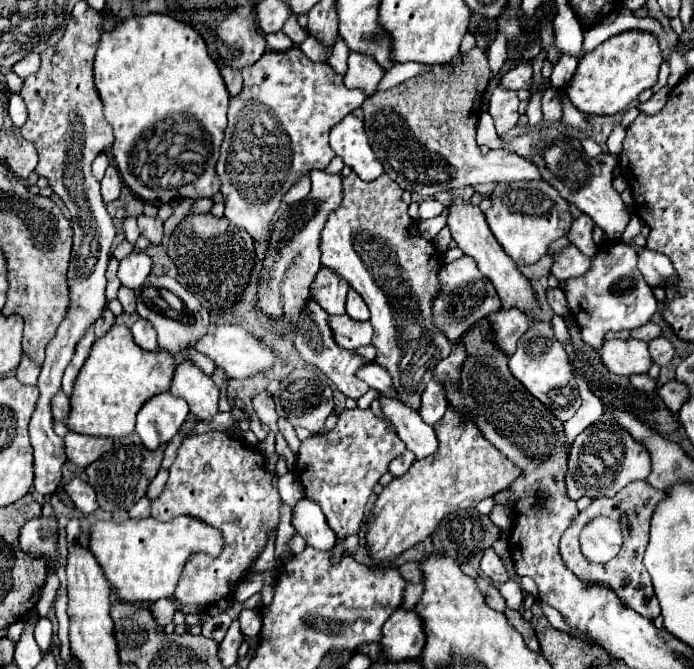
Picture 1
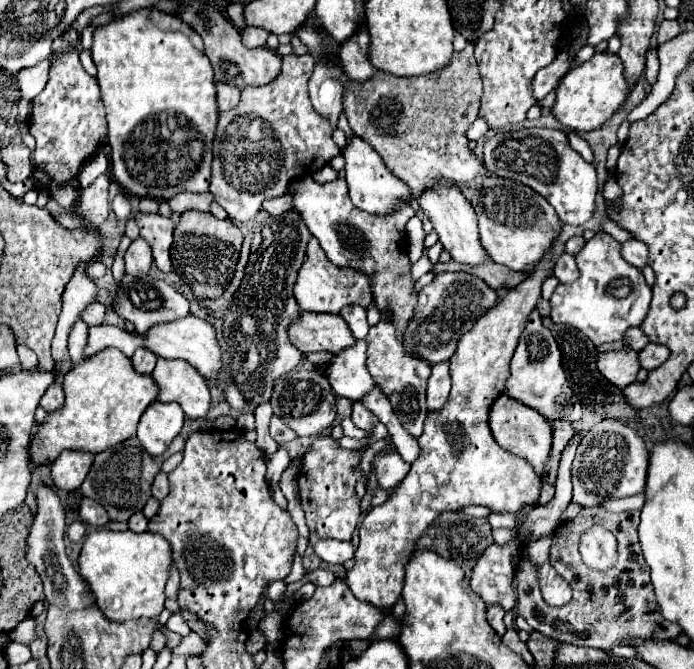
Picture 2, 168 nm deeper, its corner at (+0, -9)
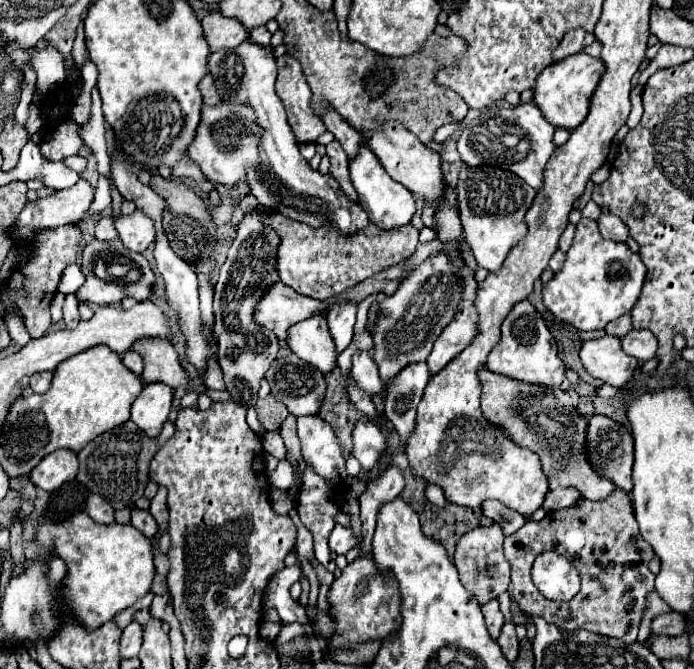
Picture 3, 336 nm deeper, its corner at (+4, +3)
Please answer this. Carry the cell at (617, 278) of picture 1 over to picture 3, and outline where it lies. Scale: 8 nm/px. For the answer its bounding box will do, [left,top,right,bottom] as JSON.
[544,218,646,330]

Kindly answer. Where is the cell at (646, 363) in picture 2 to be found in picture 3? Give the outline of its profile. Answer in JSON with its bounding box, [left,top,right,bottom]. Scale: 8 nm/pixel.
[622,330,658,362]

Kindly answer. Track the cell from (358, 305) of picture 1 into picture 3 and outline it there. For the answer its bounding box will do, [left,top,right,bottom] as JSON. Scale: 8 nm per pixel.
[326,302,358,352]

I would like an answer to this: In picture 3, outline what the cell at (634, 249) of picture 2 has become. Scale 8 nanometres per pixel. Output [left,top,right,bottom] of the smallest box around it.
[598,214,630,242]

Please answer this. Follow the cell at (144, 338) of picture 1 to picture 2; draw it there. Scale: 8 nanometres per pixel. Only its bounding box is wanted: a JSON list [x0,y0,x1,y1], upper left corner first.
[132,348,156,376]

